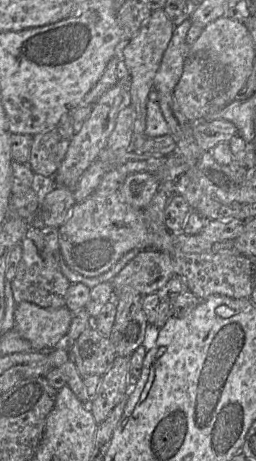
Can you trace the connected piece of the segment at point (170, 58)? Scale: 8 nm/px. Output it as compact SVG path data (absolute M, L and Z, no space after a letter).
M188 18L178 26L175 26L173 30L171 40L153 80L153 88L158 92L173 93L181 78L188 52L186 36L191 24Z

